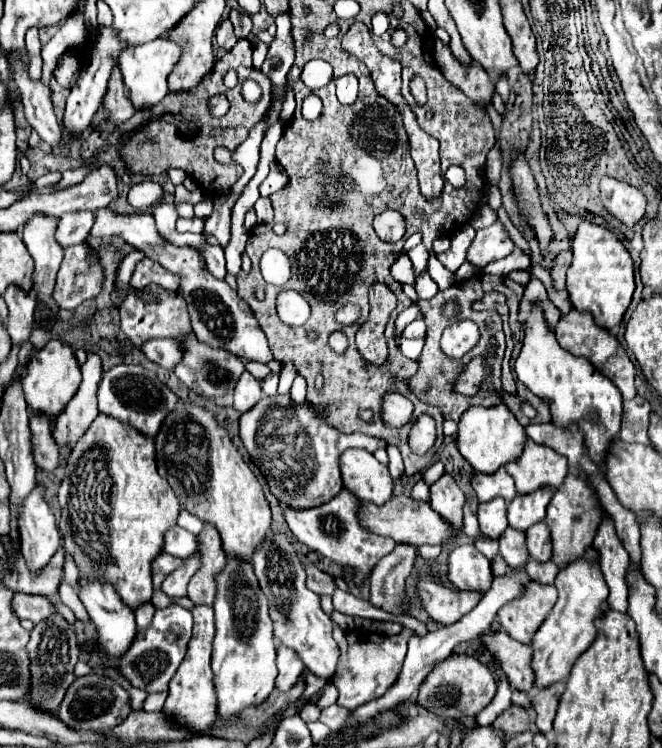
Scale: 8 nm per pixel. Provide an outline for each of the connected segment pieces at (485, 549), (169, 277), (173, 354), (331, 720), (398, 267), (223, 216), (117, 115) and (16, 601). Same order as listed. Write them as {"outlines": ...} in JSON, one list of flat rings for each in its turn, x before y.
{"outlines":[[[479,538,479,540,475,540,473,544,475,544,475,548,477,548,481,554,485,554,489,560,493,560,493,556,499,552,499,550,497,550,497,540]],[[145,258,137,264,135,274,131,278,131,286,135,288,147,288,147,286,161,286,163,290,179,290,179,278,177,274,167,272,163,266,157,266,151,258]],[[153,338,141,346,141,352,151,362,171,370,181,360,181,342,177,338]],[[333,704,333,706,321,710,321,718,319,718,319,720,321,720,323,724,327,724,327,726,335,732,335,730,339,730,341,726,345,726,345,722,349,720,349,714,351,714,351,710,345,710,343,706]],[[403,254,393,266,391,266,391,276,401,282,401,284,415,284,415,272,413,272,413,264,409,260,407,254]],[[241,178,237,180,237,184,231,188,231,194,227,196,219,196,215,198,215,208,213,208,213,214,205,220,205,228,201,232,203,240,207,240,209,234,213,234,219,244,227,244,229,242,229,228,231,228,231,208,235,204,235,200,239,198,239,194,243,192,243,188,247,186,249,182,243,182]],[[119,68,113,70,111,74,111,80,109,80,109,90,105,94,105,100,103,100,103,110,107,112,107,116,115,122,123,122,123,120,129,120,133,116,133,106,131,102,127,100,127,94,125,94,125,86,121,82,121,72]],[[15,594,13,596,13,612,19,620,27,618,31,622,41,622,55,614,55,608,51,606,47,596,27,596,27,594]]]}

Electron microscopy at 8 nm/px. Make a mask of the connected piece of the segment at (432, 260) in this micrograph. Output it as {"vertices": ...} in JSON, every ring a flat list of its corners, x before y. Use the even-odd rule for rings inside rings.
{"vertices":[[429,254,429,262,427,262,427,272,431,274,431,278,439,284,439,290,445,290,449,286,453,286,455,282,455,274,449,272,437,258,435,254]]}

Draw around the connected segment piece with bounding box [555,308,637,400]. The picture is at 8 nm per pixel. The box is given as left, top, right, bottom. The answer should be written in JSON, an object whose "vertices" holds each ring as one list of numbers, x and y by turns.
{"vertices":[[571,308,571,312,567,312,565,316,561,316,561,320,555,326,555,334,559,344,577,356,585,356,601,374,605,374,623,394,623,400,631,400,635,398,635,386,633,386,633,378,635,378,635,366,631,362,631,358,627,356,625,348,619,344,619,340,615,336,609,334,609,330,601,328,595,324,593,316,589,316,589,312,581,312]]}

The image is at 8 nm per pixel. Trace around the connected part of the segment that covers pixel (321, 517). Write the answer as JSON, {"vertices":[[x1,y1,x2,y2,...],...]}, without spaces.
{"vertices":[[343,488,333,500,317,506,317,508,309,508,309,510,291,510,291,506,283,508,283,516,289,524,289,530,297,536,299,542,307,544,311,550,331,558,337,564,349,564,355,570,355,584,361,584,365,574,369,574,373,570,373,566,393,550,395,542,391,538,385,536,377,536,367,532,365,528,359,526,357,520,357,498]]}

